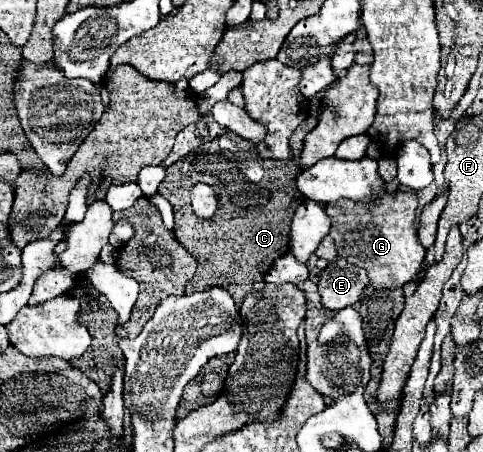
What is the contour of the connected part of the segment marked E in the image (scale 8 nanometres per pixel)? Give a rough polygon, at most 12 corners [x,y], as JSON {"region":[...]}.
{"region":[[334,260],[320,274],[322,306],[342,310],[360,302],[364,268]]}

